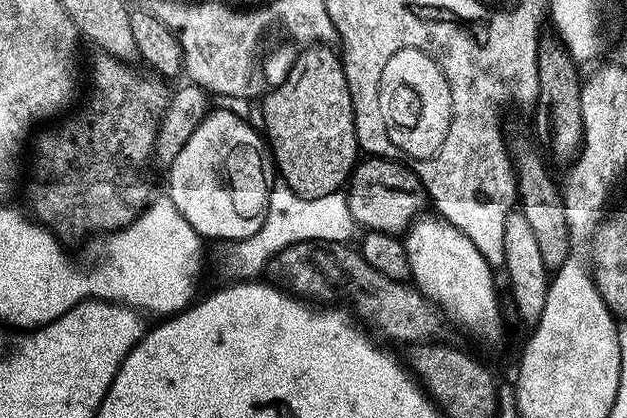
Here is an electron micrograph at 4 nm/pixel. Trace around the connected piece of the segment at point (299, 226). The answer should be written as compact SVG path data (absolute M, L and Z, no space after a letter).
M279 181L277 185L270 191L270 203L266 209L266 219L260 228L260 232L256 232L252 236L248 236L239 242L229 243L226 254L226 270L238 280L250 280L267 269L270 259L277 258L278 253L284 248L288 248L297 242L344 242L349 243L350 237L356 231L356 223L349 211L349 204L345 193L329 194L328 196L320 196L320 200L304 200L304 196L296 196L296 192L292 192L288 188L288 184Z

